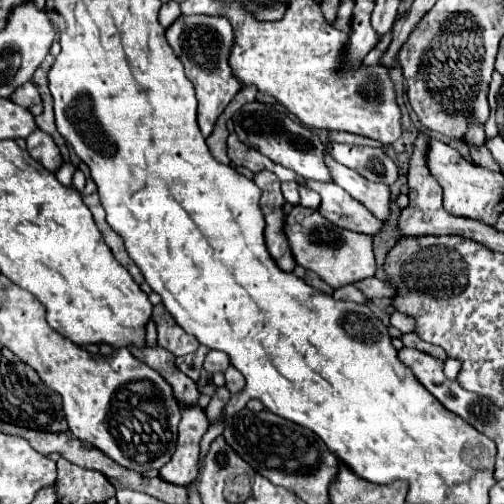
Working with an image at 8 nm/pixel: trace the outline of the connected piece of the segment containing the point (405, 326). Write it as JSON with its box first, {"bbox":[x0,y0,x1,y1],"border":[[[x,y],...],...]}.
{"bbox":[390,313,414,333],"border":[[[394,313],[394,315],[390,317],[390,323],[392,323],[396,329],[400,329],[402,333],[408,333],[408,331],[414,329],[414,321],[412,321],[408,315],[402,315],[402,313]]]}

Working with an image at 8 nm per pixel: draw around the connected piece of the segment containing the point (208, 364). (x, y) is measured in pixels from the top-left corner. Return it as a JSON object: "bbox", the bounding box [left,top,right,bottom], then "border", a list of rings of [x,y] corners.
{"bbox":[204,351,230,375],"border":[[[210,351],[204,359],[204,371],[208,375],[226,371],[228,367],[230,367],[230,357],[226,357],[226,353],[222,353],[222,351]]]}

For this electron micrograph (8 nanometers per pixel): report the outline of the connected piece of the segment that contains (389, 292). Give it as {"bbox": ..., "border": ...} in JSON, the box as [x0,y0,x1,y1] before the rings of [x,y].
{"bbox":[354,277,394,299],"border":[[[368,277],[368,279],[356,281],[354,285],[366,295],[366,299],[374,299],[374,297],[392,297],[392,295],[394,295],[392,285],[380,281],[380,279],[376,279],[376,277]]]}

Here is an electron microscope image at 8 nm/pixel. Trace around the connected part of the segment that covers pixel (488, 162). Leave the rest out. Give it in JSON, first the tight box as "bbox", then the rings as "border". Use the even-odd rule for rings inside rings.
{"bbox":[461,136,500,172],"border":[[[465,136],[461,140],[463,143],[465,143],[468,146],[472,160],[475,164],[485,169],[492,170],[494,172],[500,171],[500,167],[498,163],[496,163],[490,151],[487,149],[485,145],[481,145],[480,147],[475,148],[472,147],[471,145],[468,145],[468,143],[466,143]]]}

